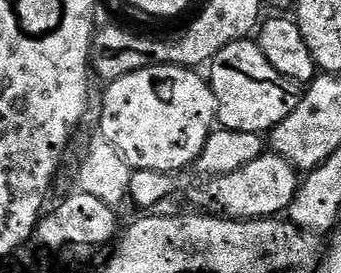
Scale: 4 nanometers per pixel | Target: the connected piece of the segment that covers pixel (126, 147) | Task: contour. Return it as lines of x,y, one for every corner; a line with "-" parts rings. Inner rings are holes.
157,65
143,67
134,73
111,80
104,91
104,100
100,103
99,138
114,145
116,152
126,160
129,167
141,171
167,171
180,173
183,167
191,168
202,153
208,136
217,126
216,98
212,84
200,76
199,70
179,65

